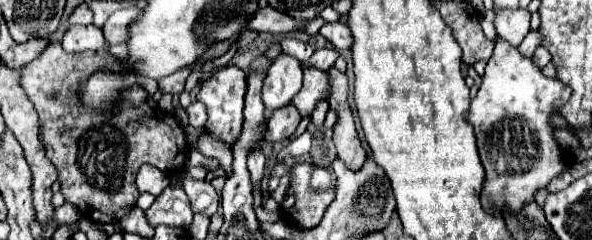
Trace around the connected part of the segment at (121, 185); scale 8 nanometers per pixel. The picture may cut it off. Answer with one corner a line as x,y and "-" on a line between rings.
51,43
41,57
31,61
23,69
21,87
25,89
27,97
35,105
39,113
39,139
45,147
45,157
57,167
57,181
61,183
61,193
67,203
75,205
79,213
93,223
119,223
123,217
131,213
131,209
137,205
139,191
135,185
135,177
141,165
149,163
161,171
173,173
181,171
187,161
189,143
185,137
185,131
181,123
173,115
165,115
159,109
149,107
149,93
143,87
131,87
125,97
121,99
121,107
115,113
91,113
91,109
81,107
79,103
79,83
93,75
99,69
115,69
117,59
109,51
85,51
85,53
67,53
63,51
61,43

